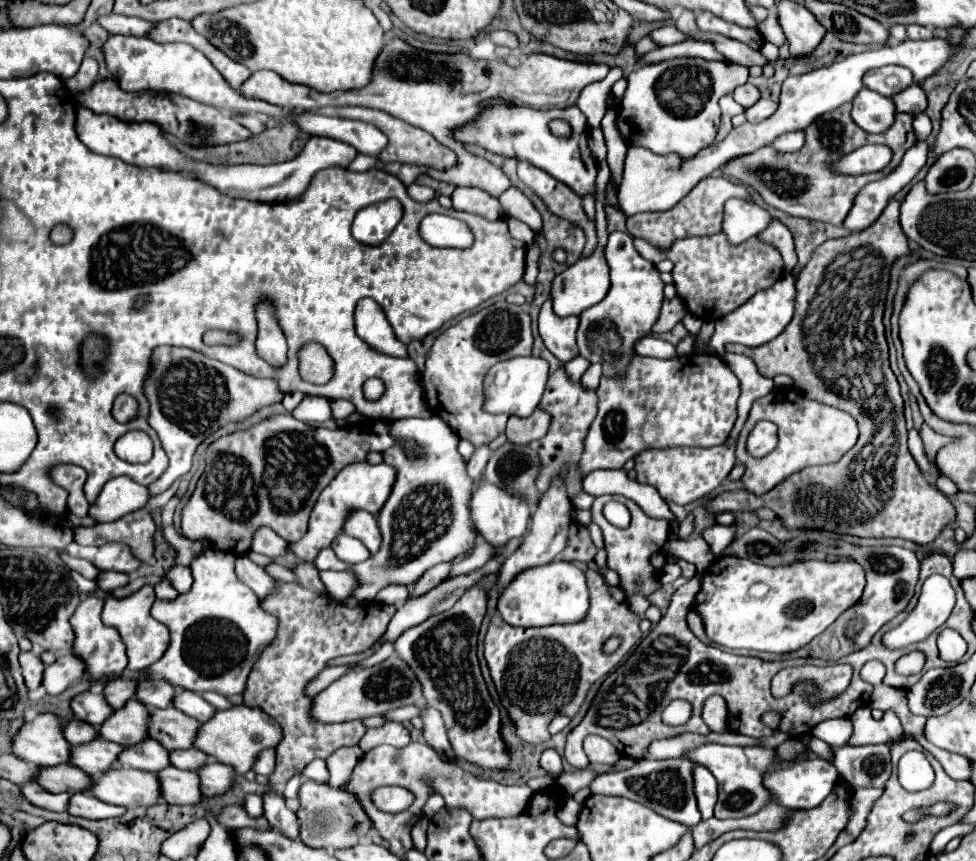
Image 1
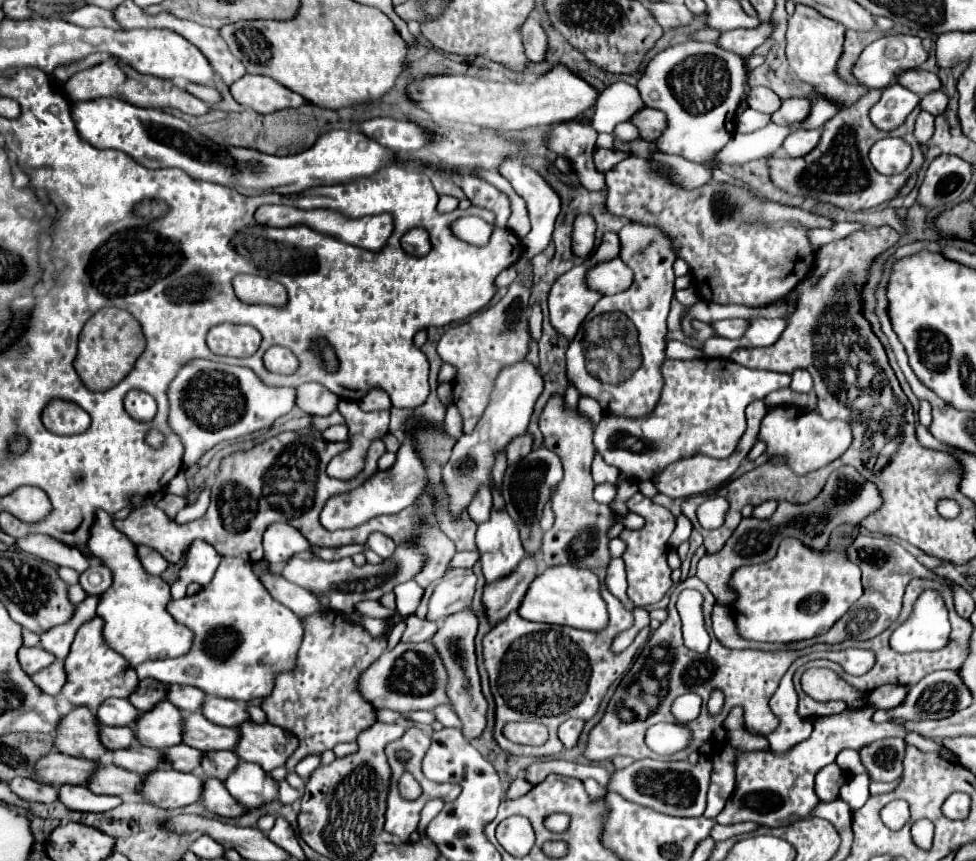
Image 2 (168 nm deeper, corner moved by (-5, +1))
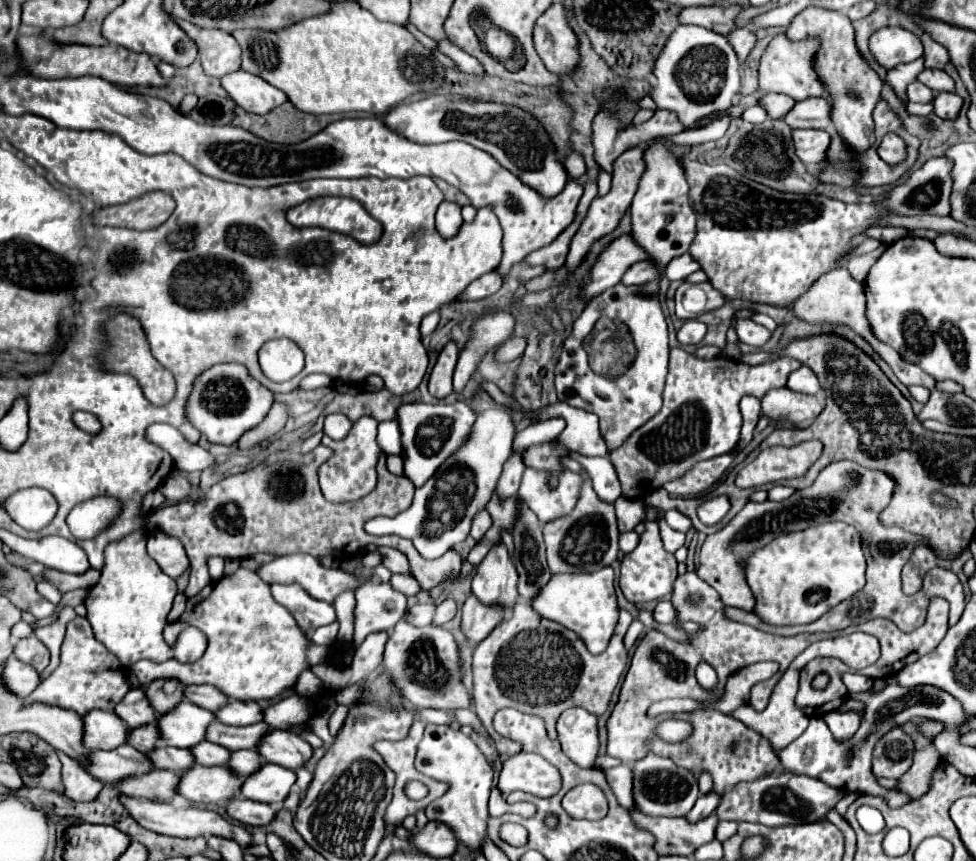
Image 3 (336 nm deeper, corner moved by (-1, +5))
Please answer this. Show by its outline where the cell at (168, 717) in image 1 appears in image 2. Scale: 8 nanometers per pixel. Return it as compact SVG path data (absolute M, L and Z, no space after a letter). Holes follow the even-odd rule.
M191 713L185 717L185 729L183 729L185 745L191 745L191 747L201 749L205 753L235 749L239 737L241 737L239 729L213 725L201 713Z

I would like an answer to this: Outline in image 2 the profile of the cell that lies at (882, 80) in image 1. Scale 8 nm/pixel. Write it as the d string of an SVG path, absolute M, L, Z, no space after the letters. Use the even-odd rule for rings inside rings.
M903 71L899 75L899 83L907 89L911 89L913 93L917 95L927 95L927 93L933 93L933 91L939 91L941 89L941 79L937 73L929 73L929 71Z

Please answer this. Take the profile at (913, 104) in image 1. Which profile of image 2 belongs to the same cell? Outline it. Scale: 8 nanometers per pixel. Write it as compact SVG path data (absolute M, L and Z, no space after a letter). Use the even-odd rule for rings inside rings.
M935 91L921 99L921 109L929 111L931 115L939 115L939 113L945 113L947 103L949 103L949 97L945 97L943 91Z

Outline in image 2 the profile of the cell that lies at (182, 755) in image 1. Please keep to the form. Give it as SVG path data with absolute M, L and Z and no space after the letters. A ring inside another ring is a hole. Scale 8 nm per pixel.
M211 751L201 761L201 769L205 777L215 777L219 781L225 781L237 765L239 765L239 757L235 755L235 751Z

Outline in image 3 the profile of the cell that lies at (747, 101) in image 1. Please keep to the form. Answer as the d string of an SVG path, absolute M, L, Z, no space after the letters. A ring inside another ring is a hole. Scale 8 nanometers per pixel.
M767 93L767 95L763 95L761 99L759 99L759 105L761 107L765 107L765 111L771 115L771 117L775 117L775 119L779 119L779 117L783 117L783 113L787 113L793 105L795 105L795 101L789 97L789 95L779 95L779 93Z

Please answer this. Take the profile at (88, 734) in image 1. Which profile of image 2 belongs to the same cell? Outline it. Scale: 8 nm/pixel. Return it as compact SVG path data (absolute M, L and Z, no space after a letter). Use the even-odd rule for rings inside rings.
M105 727L101 729L101 741L107 749L127 749L135 743L135 731L131 727Z

